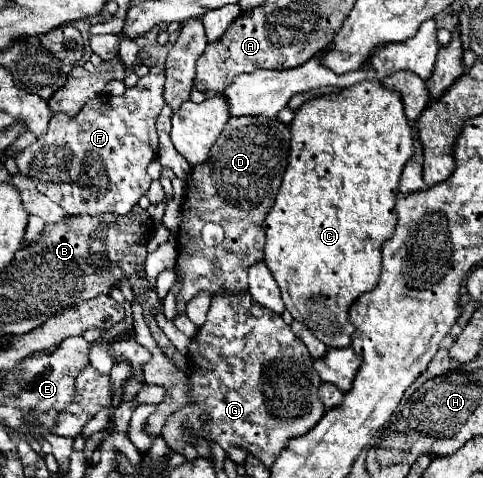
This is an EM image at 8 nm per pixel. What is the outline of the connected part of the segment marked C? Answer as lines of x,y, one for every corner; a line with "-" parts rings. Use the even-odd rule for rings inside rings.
365,81
363,85
353,85
353,87
337,93
337,95
323,95
323,97
317,97
313,101
307,101
297,111
297,115
289,127
291,127
289,165
287,165
287,171
283,175
283,183
279,187
279,193
275,197
275,205
271,207
267,219
263,221
263,229
265,229
265,237
267,237
263,263
269,267
271,275
275,277
275,281
281,289
283,303
285,303
287,311
293,315
293,319
303,323
321,343
329,345
329,349
333,349
333,345
337,349
341,349
341,347
351,345
351,335
355,331
355,325
351,325
351,321
349,321
349,307
357,301
359,295
375,289
377,279
381,275
381,245
383,245
383,241
387,241
393,235
393,229
397,223
395,199
399,193
401,171
413,155
413,129
411,129
411,125
403,113
403,103
401,103
399,95
395,95
395,91
387,91
385,87
381,87
379,81

